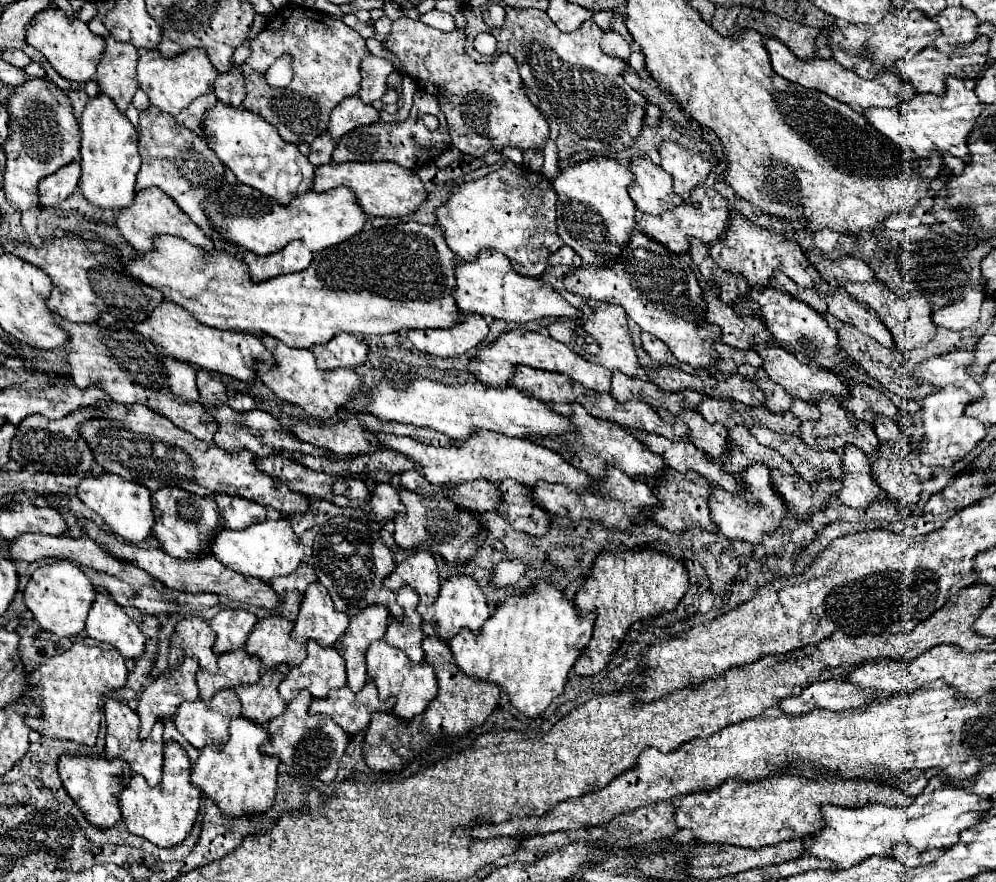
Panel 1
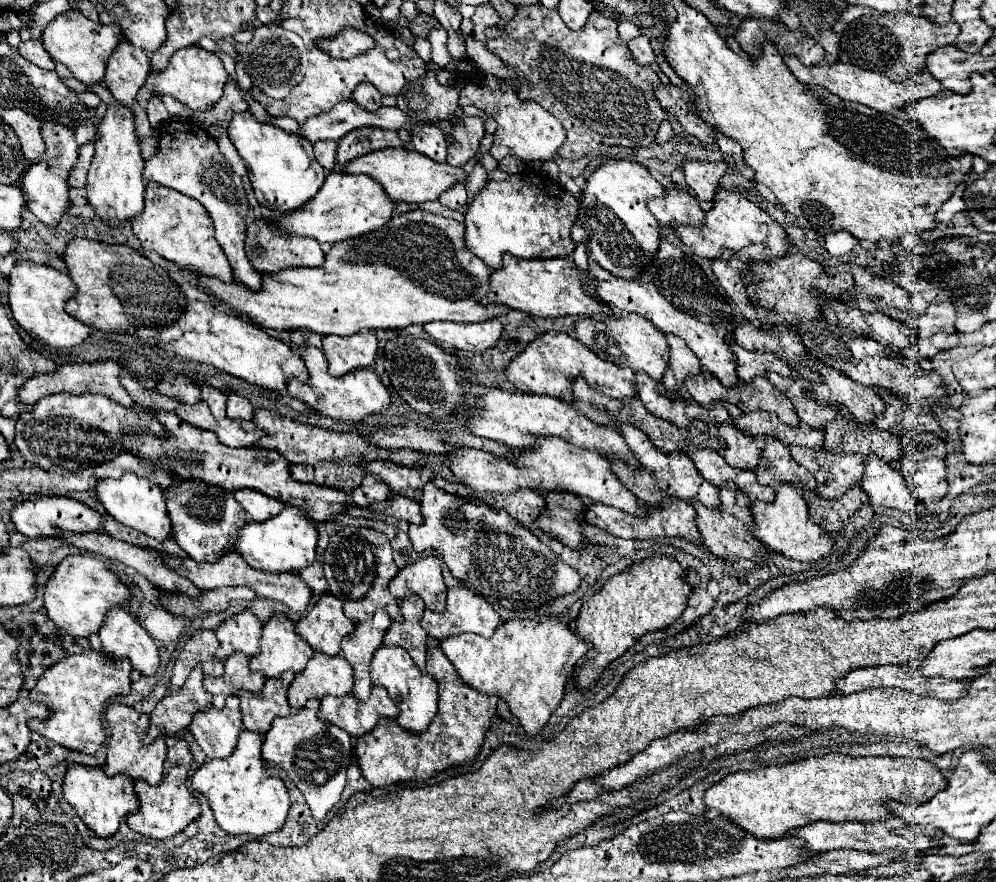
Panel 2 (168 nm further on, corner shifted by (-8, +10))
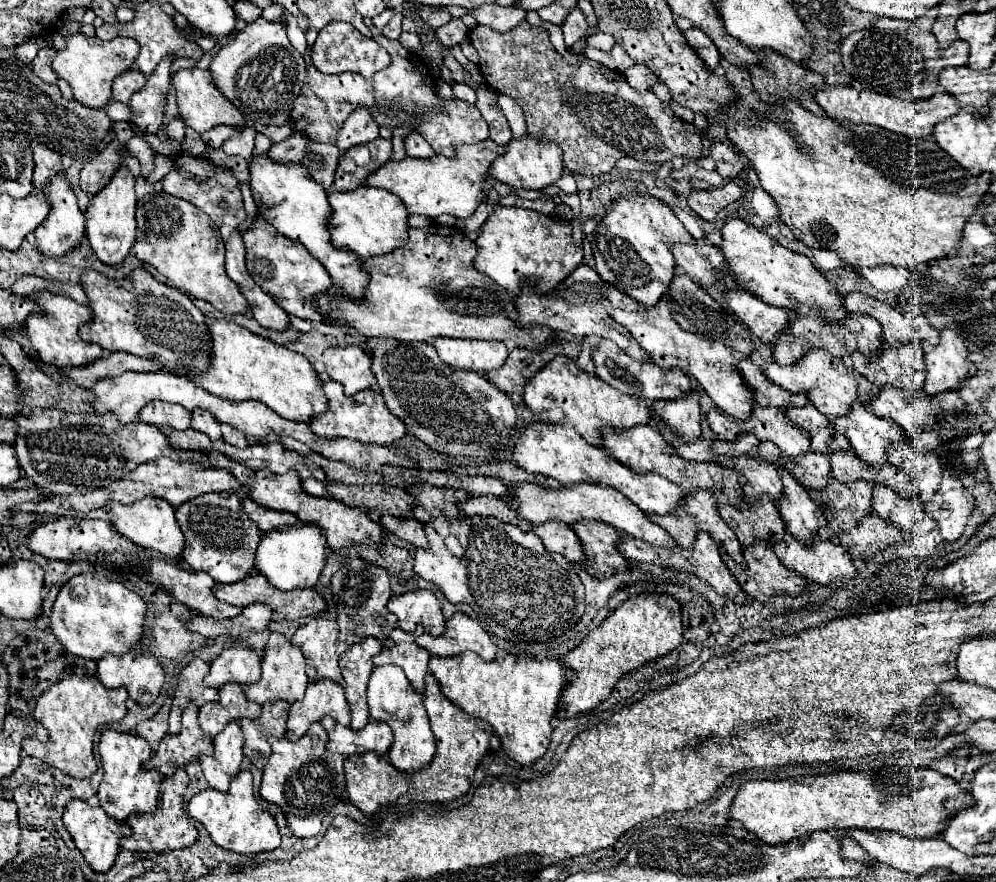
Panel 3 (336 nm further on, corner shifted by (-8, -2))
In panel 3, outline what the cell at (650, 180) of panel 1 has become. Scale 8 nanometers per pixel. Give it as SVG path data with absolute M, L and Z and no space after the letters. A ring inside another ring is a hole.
M695 240L693 246L689 244L673 244L671 252L677 260L677 266L699 286L715 286L717 282L727 282L727 274L723 268L725 256L719 248L707 246L703 240Z

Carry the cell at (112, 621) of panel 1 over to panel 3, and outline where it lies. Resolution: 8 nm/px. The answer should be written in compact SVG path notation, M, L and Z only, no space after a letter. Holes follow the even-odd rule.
M135 646L131 652L123 654L123 656L113 656L113 654L103 656L97 662L97 670L99 670L97 678L101 680L101 684L105 688L125 688L129 692L129 698L133 698L135 704L139 704L141 708L151 706L157 700L157 696L165 684L165 672L163 672L159 660L153 654L143 652L141 646Z

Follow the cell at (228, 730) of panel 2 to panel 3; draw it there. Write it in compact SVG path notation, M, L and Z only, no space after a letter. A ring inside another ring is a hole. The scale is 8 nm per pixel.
M237 722L227 724L225 730L215 736L213 746L215 746L213 758L209 756L199 758L203 776L209 788L227 792L231 780L241 772L243 764L243 734L239 724Z

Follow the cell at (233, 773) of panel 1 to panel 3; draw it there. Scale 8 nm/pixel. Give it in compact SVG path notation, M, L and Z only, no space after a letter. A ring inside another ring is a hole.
M241 770L227 792L207 788L195 794L189 800L187 812L191 818L205 826L211 840L223 850L231 850L237 854L257 854L265 850L275 850L281 844L281 834L273 816L265 812L253 796L253 778L249 770Z

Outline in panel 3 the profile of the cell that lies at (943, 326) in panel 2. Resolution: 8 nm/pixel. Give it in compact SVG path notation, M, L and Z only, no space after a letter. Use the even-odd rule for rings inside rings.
M953 330L941 332L941 344L929 348L925 362L925 392L929 396L959 390L963 380L975 370L967 358L967 346Z

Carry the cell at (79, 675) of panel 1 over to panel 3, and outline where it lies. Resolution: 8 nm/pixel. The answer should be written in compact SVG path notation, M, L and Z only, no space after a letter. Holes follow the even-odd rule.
M69 676L53 684L47 692L43 692L33 710L33 718L49 730L49 742L47 744L41 744L37 740L23 742L21 748L29 756L73 778L79 778L79 780L89 778L97 770L97 764L93 758L93 738L99 728L113 724L127 714L125 702L127 702L127 694L123 688L109 690L97 678Z

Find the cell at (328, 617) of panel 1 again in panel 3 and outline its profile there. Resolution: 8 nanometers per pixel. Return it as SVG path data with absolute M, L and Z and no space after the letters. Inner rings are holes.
M313 618L307 624L299 626L293 634L293 646L301 648L307 662L307 678L309 682L317 680L333 680L343 684L343 676L339 670L339 646L337 646L339 628L335 620Z

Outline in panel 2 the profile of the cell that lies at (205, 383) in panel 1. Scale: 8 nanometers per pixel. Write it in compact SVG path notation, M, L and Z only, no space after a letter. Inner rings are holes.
M209 384L201 386L201 400L205 400L217 420L226 417L228 394L217 388L209 388Z

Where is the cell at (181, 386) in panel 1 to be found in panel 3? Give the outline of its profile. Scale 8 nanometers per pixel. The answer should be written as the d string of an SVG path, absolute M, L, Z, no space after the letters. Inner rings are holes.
M149 402L139 412L141 422L157 426L157 428L169 426L173 430L187 430L189 416L191 416L191 412L187 408L181 408L179 404L169 404L169 402Z

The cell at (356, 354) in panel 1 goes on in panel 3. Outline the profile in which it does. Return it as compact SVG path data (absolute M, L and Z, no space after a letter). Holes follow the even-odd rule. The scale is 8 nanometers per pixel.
M359 346L329 348L323 352L325 370L331 380L343 384L345 394L353 396L361 390L375 386L375 376L371 372L369 354Z

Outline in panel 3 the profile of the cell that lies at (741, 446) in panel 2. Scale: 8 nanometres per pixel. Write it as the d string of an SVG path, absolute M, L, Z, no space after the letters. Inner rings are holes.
M743 456L735 460L735 468L747 478L743 492L751 504L757 504L763 494L769 494L769 498L775 502L781 498L783 484L775 464L767 464L767 462L759 462L757 458Z

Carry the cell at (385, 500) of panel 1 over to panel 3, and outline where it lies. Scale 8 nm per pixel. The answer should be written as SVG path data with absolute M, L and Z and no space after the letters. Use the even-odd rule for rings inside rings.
M381 516L379 524L387 532L395 534L397 538L413 544L415 548L427 548L427 538L423 532L423 524L419 520L415 520L415 518L401 520L401 518L393 518L393 516Z

